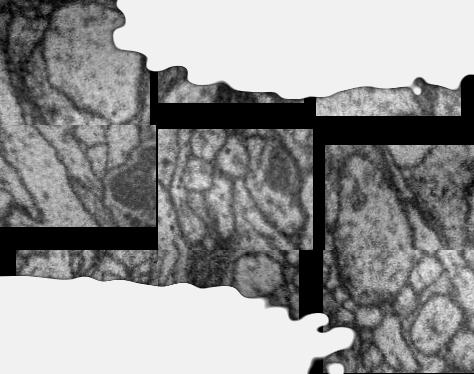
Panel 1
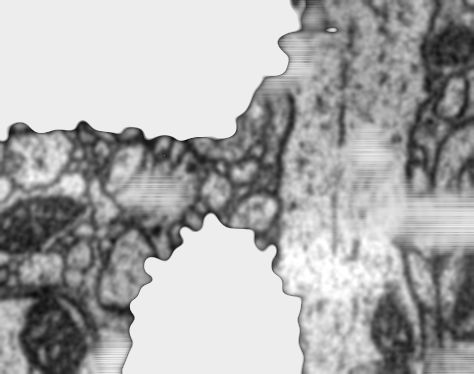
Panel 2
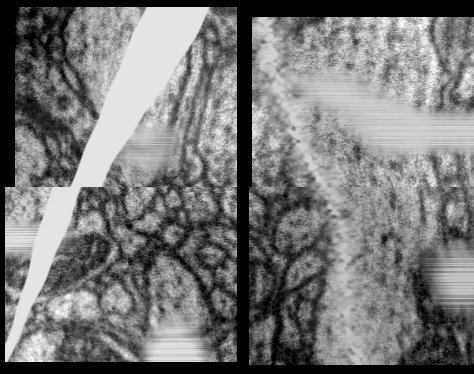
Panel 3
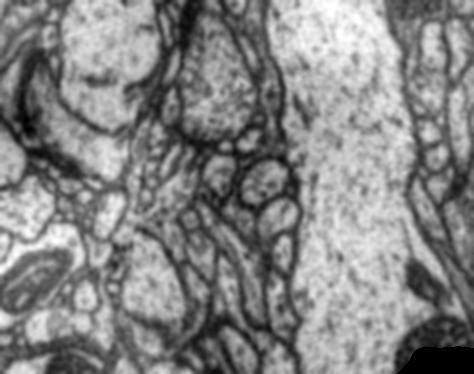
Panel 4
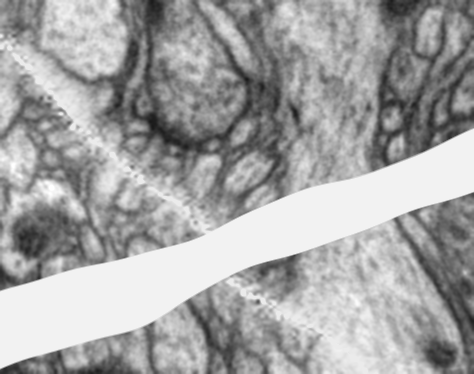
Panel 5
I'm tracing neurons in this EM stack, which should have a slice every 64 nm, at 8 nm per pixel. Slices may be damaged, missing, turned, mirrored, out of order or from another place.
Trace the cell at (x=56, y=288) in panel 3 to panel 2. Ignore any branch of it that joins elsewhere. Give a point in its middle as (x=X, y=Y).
(x=55, y=211)

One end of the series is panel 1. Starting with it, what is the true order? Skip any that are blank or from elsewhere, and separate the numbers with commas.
1, 5, 4, 2, 3

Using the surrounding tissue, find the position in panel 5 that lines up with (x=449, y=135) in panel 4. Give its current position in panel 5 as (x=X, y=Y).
(x=409, y=125)

